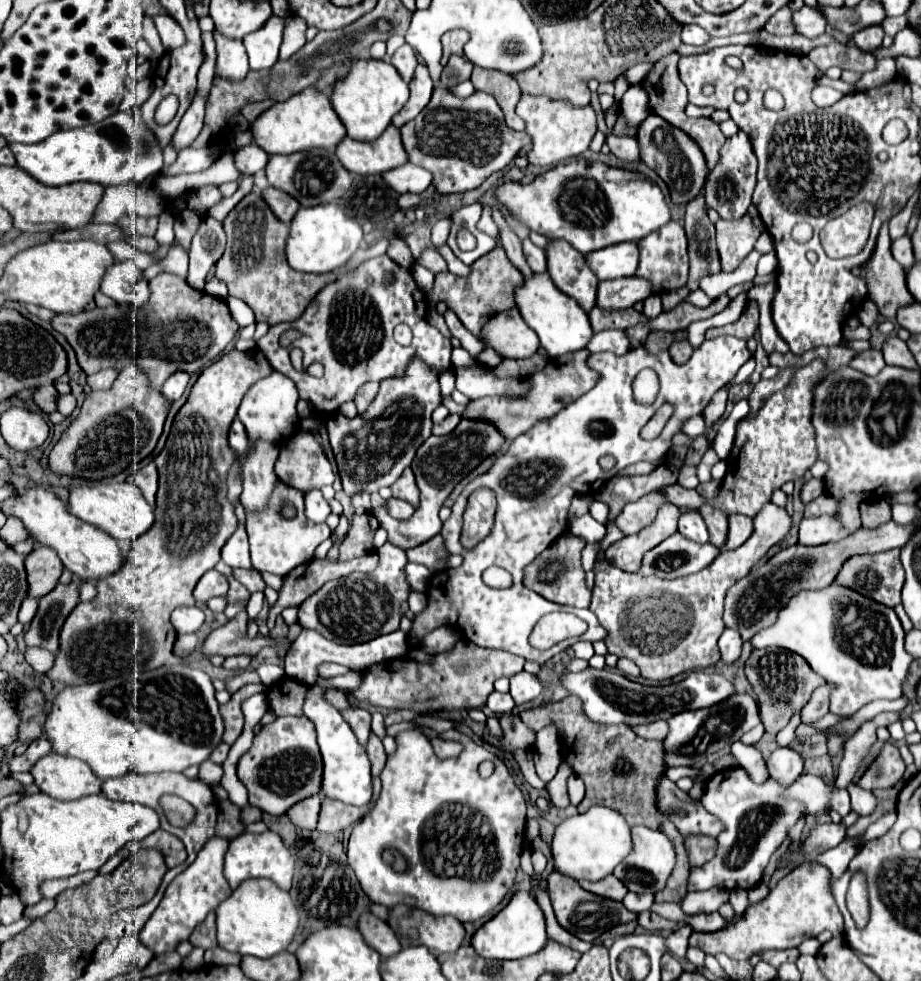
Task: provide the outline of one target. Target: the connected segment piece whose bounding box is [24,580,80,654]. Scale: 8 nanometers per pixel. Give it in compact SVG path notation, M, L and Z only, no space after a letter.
M78 580L70 586L58 584L52 592L38 600L38 614L34 616L30 630L24 634L28 646L38 646L50 652L60 650L60 628L78 600Z

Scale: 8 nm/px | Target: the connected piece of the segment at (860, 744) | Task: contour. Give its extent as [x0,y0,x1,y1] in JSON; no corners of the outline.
[834,712,900,788]

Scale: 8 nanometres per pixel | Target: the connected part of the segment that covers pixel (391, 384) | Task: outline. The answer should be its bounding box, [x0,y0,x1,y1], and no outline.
[326,360,440,496]

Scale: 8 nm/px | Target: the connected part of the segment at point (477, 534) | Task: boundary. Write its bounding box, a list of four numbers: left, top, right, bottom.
[462,488,496,548]

